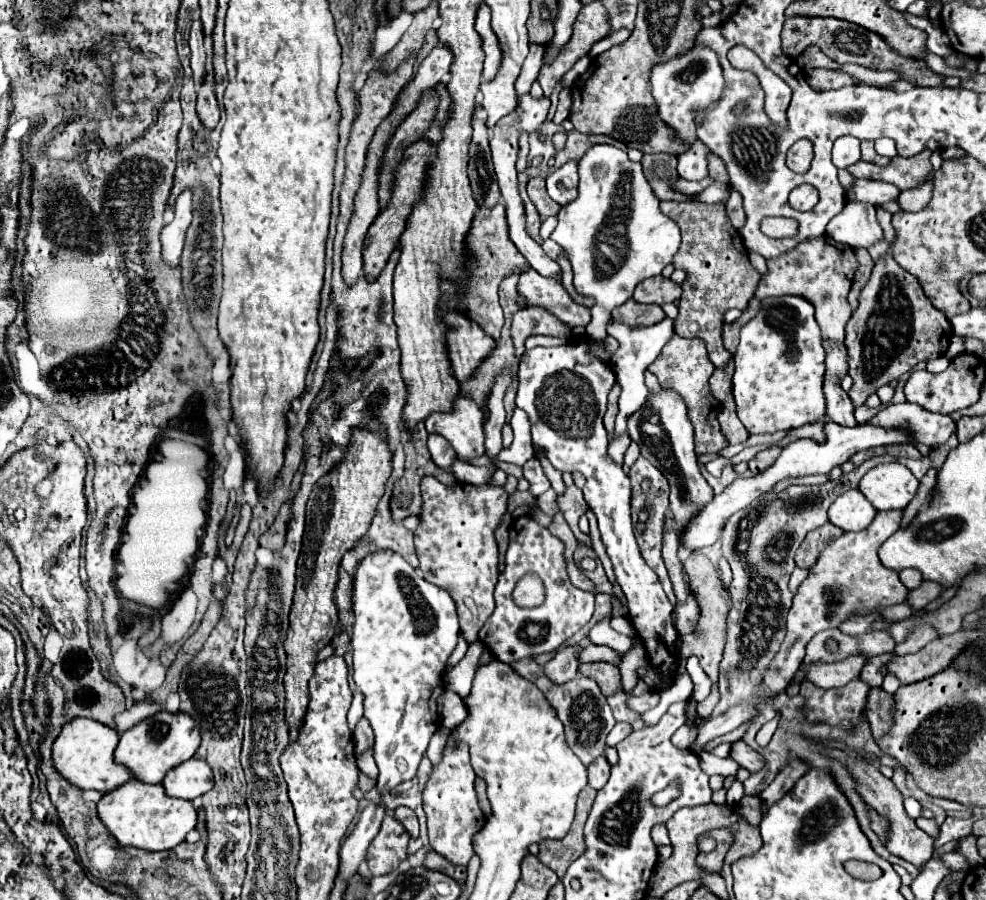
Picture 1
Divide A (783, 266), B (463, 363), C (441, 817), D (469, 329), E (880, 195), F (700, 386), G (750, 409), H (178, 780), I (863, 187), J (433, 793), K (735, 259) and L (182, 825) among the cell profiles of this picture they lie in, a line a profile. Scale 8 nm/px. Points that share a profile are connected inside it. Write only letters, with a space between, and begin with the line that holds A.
A
B D
C J
E I
F
G
H
K
L

